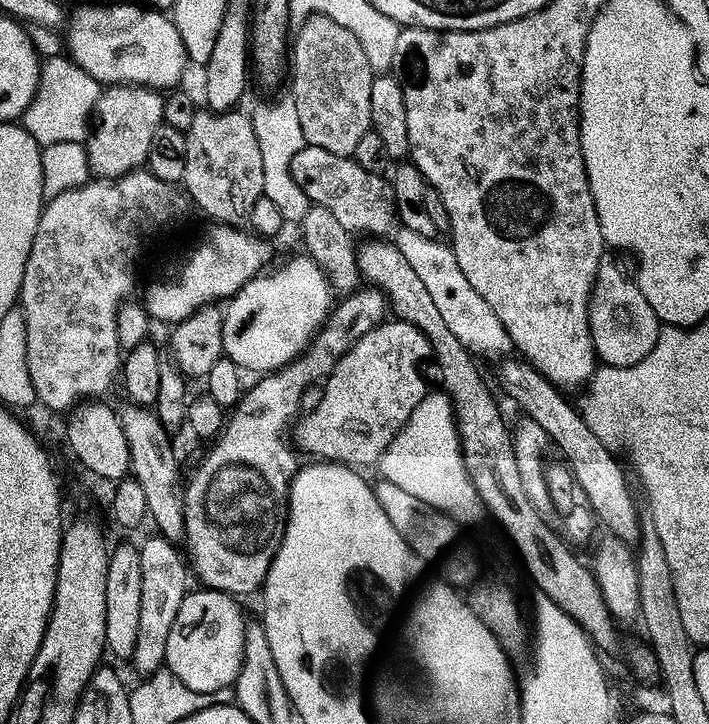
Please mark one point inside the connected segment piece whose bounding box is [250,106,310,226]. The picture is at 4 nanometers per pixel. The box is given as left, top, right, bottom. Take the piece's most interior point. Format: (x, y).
(279, 137)

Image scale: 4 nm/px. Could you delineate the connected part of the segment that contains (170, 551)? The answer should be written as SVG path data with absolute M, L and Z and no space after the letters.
M152 534L152 537L149 538L145 544L141 543L139 545L140 550L140 561L142 562L142 612L138 614L138 642L134 642L134 654L130 661L131 667L136 667L137 672L141 677L146 677L152 675L155 672L161 671L165 667L164 663L164 654L166 652L166 638L170 635L170 626L174 626L174 618L178 618L178 606L182 606L185 596L188 595L190 591L190 585L188 585L188 572L190 576L190 568L184 565L184 560L179 556L176 551L178 551L177 545L171 544L168 539L159 534Z

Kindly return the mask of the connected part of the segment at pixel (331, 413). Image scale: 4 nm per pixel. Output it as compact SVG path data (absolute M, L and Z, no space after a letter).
M399 318L390 320L381 322L362 338L358 338L358 342L354 342L351 350L336 363L327 380L323 381L318 406L314 406L295 421L294 444L301 453L309 452L312 455L309 457L319 458L324 462L349 466L375 465L386 450L386 446L390 446L392 439L402 430L402 426L410 418L418 402L422 402L422 398L426 395L424 356L433 355L432 346L427 336L419 332L413 324L407 324Z

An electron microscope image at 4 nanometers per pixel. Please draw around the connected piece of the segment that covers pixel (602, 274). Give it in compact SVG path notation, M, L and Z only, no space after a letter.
M611 258L601 260L598 266L588 303L588 321L596 355L609 368L625 368L642 362L642 358L650 354L662 327L654 310L650 310L650 302L642 298L642 290L635 279L629 273L627 276Z

